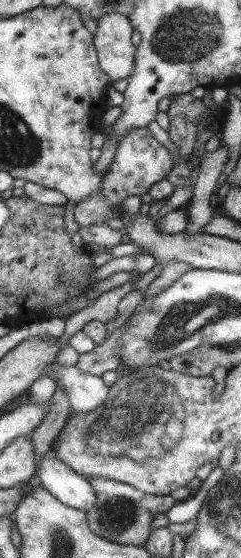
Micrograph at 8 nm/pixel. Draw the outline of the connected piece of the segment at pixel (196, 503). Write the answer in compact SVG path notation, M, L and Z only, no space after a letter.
M221 466L212 469L208 479L201 482L200 489L196 493L188 497L186 501L174 504L167 512L165 512L169 522L185 523L197 519L197 514L203 501L207 498L209 489L218 483L223 474L224 469L222 469Z

